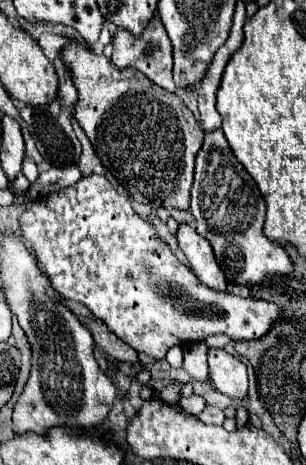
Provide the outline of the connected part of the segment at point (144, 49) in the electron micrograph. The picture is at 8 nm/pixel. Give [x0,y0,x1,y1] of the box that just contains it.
[111,17,175,93]

